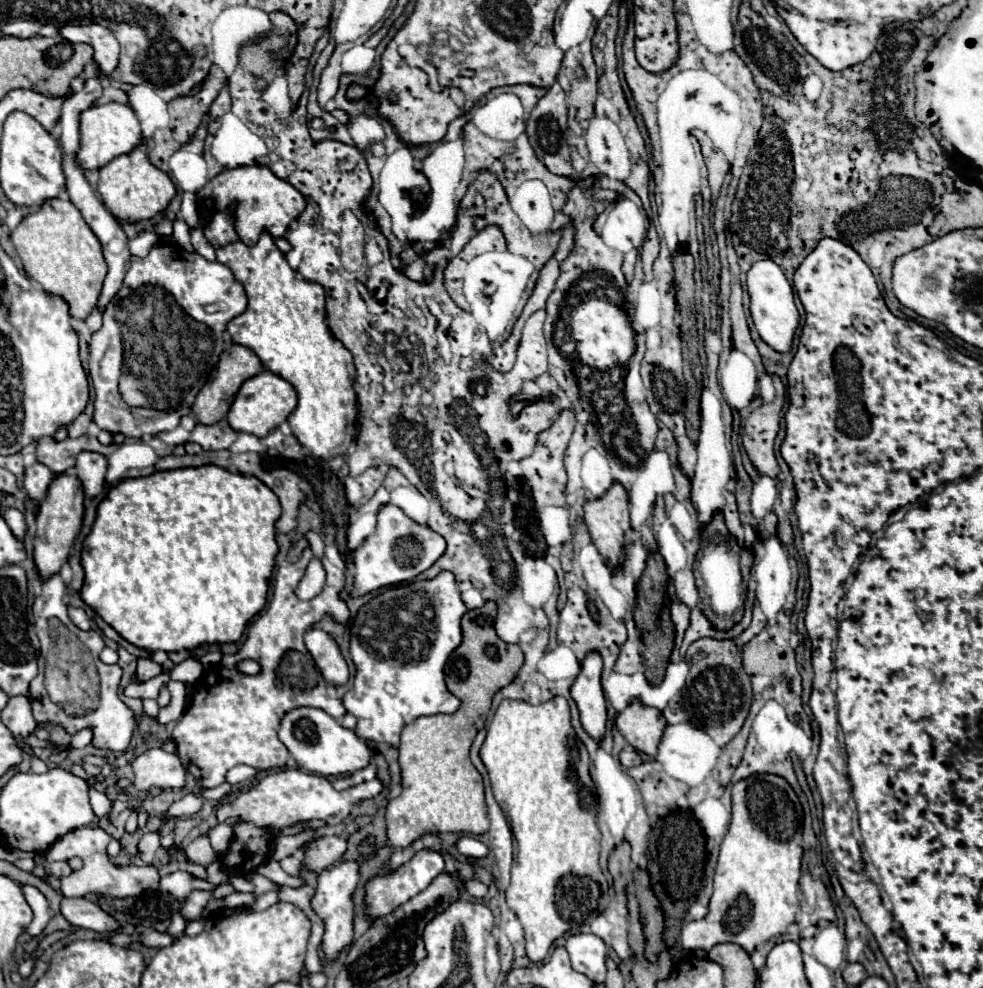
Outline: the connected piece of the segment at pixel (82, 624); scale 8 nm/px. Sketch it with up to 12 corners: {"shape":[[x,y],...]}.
{"shape":[[70,608],[72,622],[90,630],[90,620],[82,608]]}

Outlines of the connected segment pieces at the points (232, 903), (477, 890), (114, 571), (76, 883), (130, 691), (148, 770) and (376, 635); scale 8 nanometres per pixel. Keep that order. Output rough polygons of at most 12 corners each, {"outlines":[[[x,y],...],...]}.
{"outlines":[[[232,892],[224,898],[226,908],[254,902],[254,894]],[[464,882],[466,892],[474,898],[484,898],[488,886],[482,882]],[[220,466],[122,480],[82,600],[150,652],[234,642],[280,502]],[[82,826],[46,850],[46,862],[82,858],[62,878],[66,898],[138,898],[160,890],[154,866],[114,866],[112,836]],[[170,672],[142,684],[128,684],[130,698],[156,698],[160,686],[168,684]],[[150,748],[134,762],[134,786],[184,788],[176,754]],[[444,570],[358,610],[344,706],[400,744],[460,706],[444,664],[466,604]]]}

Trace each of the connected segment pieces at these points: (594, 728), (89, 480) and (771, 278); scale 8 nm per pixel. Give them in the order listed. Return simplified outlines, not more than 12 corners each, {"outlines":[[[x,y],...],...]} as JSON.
{"outlines":[[[588,652],[570,688],[594,740],[606,728],[600,654]],[[76,458],[76,474],[94,498],[104,490],[108,458]],[[772,260],[748,270],[750,314],[760,338],[788,352],[800,314]]]}

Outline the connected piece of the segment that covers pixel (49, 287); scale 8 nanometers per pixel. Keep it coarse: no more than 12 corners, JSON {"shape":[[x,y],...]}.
{"shape":[[70,200],[10,234],[46,292],[84,320],[106,278],[102,246]]}

